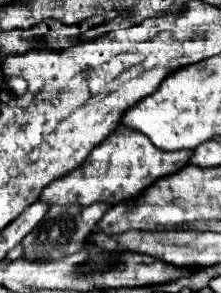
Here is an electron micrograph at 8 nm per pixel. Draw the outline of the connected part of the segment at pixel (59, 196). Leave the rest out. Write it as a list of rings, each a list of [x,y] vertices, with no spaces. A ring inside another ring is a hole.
[[[118,126],[112,136],[108,136],[108,140],[100,144],[100,148],[92,150],[92,156],[88,156],[88,160],[84,160],[84,164],[76,168],[76,172],[64,176],[64,180],[54,180],[52,184],[48,184],[48,188],[44,188],[40,196],[40,202],[58,206],[90,206],[94,202],[120,204],[126,200],[134,200],[160,176],[168,176],[188,166],[190,158],[192,152],[164,152],[156,148],[142,132]]]

